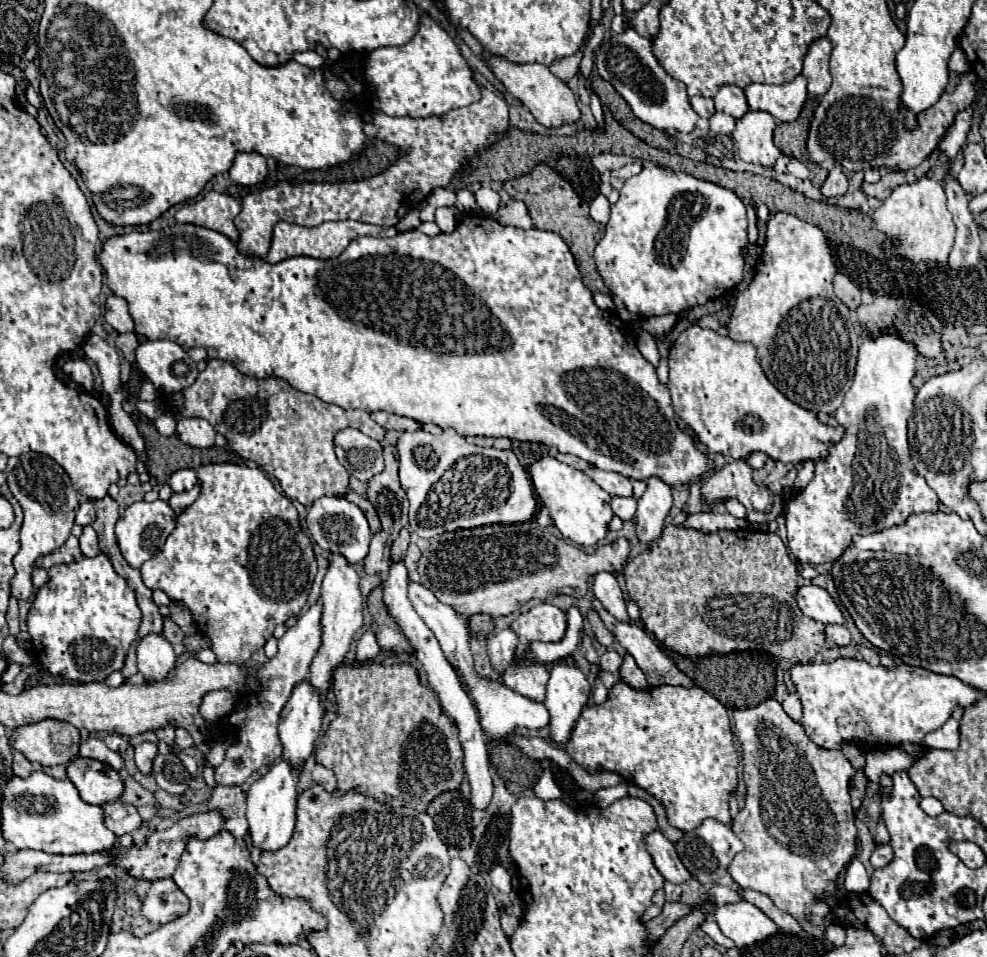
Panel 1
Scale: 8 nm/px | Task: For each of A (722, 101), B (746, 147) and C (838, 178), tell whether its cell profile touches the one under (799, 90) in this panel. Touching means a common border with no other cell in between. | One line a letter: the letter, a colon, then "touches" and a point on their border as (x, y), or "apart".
A: touches (746, 99)
B: touches (765, 112)
C: apart

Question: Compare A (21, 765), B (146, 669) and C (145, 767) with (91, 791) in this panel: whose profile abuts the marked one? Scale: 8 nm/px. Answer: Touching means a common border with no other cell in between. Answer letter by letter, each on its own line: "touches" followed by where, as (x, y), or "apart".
A: apart
B: apart
C: apart

